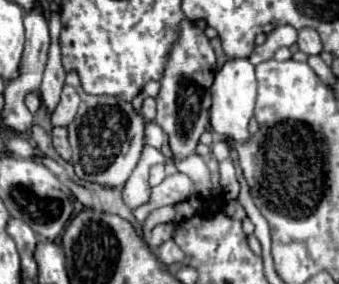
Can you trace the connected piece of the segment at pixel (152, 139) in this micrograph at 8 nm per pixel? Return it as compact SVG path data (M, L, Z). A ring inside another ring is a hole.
M147 123L147 143L155 149L161 149L167 143L167 135L157 123Z

